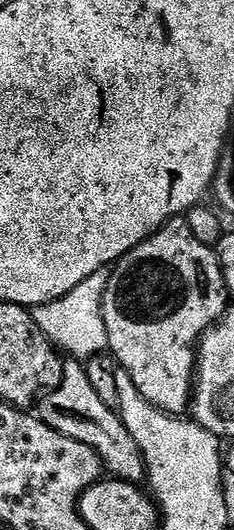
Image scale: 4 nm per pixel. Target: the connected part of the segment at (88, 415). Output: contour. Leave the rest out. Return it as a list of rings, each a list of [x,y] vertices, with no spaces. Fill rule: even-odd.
[[[75,359],[64,361],[64,378],[57,389],[53,389],[41,396],[38,401],[38,416],[50,428],[84,443],[100,457],[101,466],[108,469],[117,481],[130,481],[140,483],[145,480],[144,457],[140,454],[138,443],[126,431],[119,412],[102,403],[97,392],[90,384],[88,370],[81,362]]]

